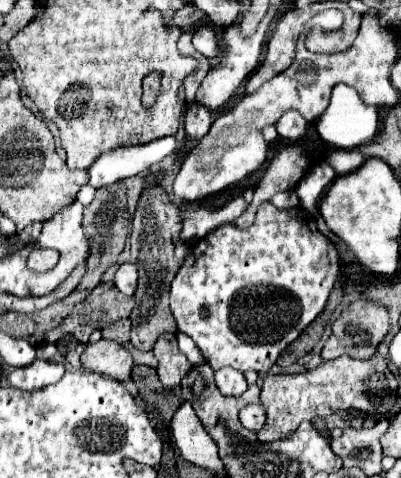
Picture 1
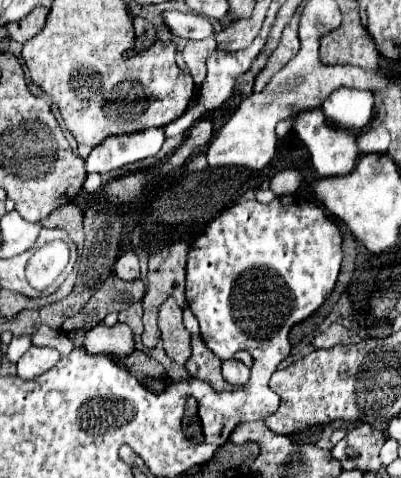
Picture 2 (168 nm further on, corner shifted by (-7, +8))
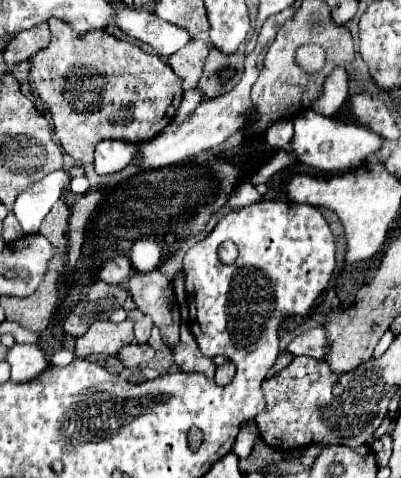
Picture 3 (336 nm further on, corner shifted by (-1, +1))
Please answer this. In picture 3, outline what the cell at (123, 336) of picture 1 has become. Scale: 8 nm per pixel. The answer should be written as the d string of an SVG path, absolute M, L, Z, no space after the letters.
M139 309L129 311L129 319L135 321L135 341L137 343L147 343L149 337L151 337L153 319L149 319L149 315L143 315Z

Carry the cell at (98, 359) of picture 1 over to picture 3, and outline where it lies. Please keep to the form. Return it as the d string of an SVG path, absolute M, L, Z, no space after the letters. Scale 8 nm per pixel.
M97 321L85 335L75 341L75 355L81 359L85 355L117 355L121 347L133 343L133 321L123 323Z

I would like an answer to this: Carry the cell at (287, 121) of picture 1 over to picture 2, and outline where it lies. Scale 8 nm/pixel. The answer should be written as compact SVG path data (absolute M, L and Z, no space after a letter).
M319 108L299 112L299 116L293 118L293 130L299 134L299 138L309 148L311 162L319 176L341 176L355 168L355 158L359 156L359 150L355 146L355 134L331 128Z

